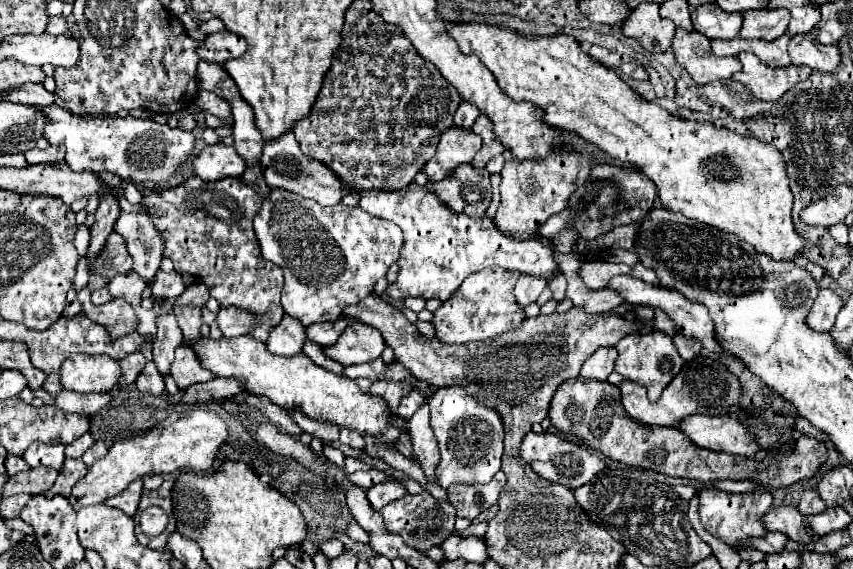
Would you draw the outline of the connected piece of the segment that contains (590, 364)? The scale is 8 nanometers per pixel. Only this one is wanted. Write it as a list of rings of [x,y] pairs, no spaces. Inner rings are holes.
[[[600,347],[582,365],[582,373],[580,375],[584,379],[606,381],[608,375],[614,371],[614,359],[616,359],[616,349],[614,347]]]

